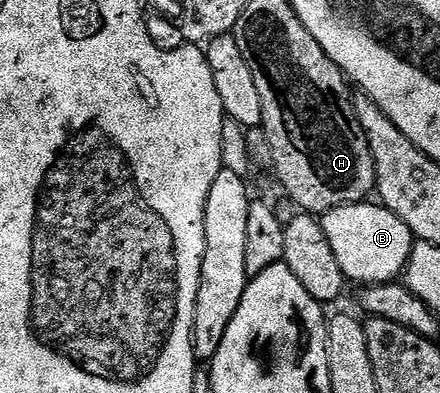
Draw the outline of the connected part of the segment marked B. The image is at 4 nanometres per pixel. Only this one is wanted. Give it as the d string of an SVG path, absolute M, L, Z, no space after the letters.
M365 200L339 206L326 211L320 218L320 226L326 232L326 240L330 240L330 249L338 259L345 279L349 283L360 282L361 287L397 281L407 267L414 245L410 228L406 228L394 212L373 202Z

